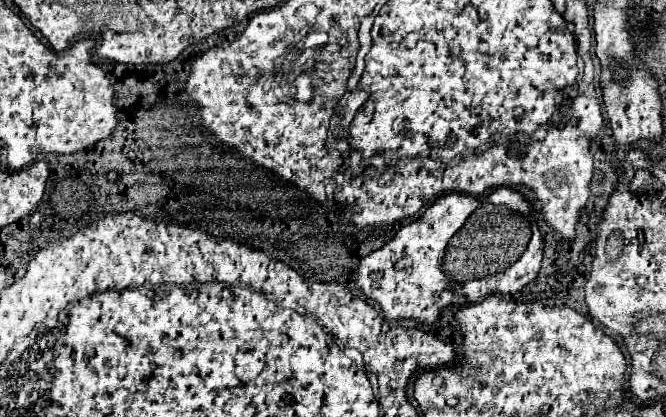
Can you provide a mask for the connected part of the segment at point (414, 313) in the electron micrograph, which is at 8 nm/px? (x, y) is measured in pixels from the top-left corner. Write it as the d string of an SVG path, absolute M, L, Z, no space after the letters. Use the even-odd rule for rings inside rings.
M500 187L496 189L494 193L490 193L490 197L468 197L468 195L458 195L458 193L450 193L450 195L444 195L440 197L438 201L434 201L426 213L404 225L386 245L382 245L380 249L372 251L370 255L366 255L358 269L356 269L356 281L358 281L358 287L360 291L366 295L366 297L372 297L384 311L384 315L390 319L390 321L400 321L400 319L414 319L418 323L426 323L426 325L434 325L440 321L440 313L450 307L452 303L456 305L462 305L468 297L468 301L478 301L478 299L486 299L490 297L492 293L502 293L502 295L514 295L516 291L520 291L524 285L528 285L530 281L534 281L534 277L538 275L540 271L540 261L542 261L542 235L536 229L530 229L530 205L524 201L524 197L518 193L518 191L512 191L512 189L506 189L506 187Z

